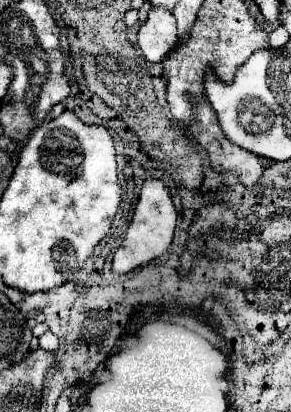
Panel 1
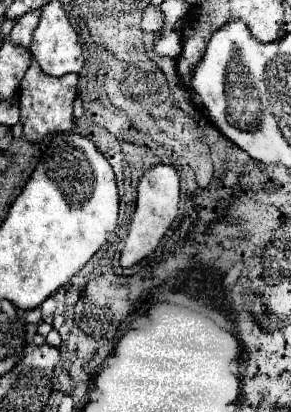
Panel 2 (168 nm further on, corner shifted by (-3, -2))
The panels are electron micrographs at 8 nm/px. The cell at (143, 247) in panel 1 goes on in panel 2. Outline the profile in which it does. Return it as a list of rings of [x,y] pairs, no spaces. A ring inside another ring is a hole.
[[[156,164],[152,168],[148,168],[140,182],[138,182],[138,198],[136,198],[136,210],[130,222],[130,232],[122,250],[122,258],[120,258],[120,266],[128,268],[136,262],[140,262],[142,258],[150,256],[156,246],[160,244],[160,240],[164,238],[164,234],[168,232],[168,228],[172,226],[176,214],[178,214],[178,170],[170,164]]]

